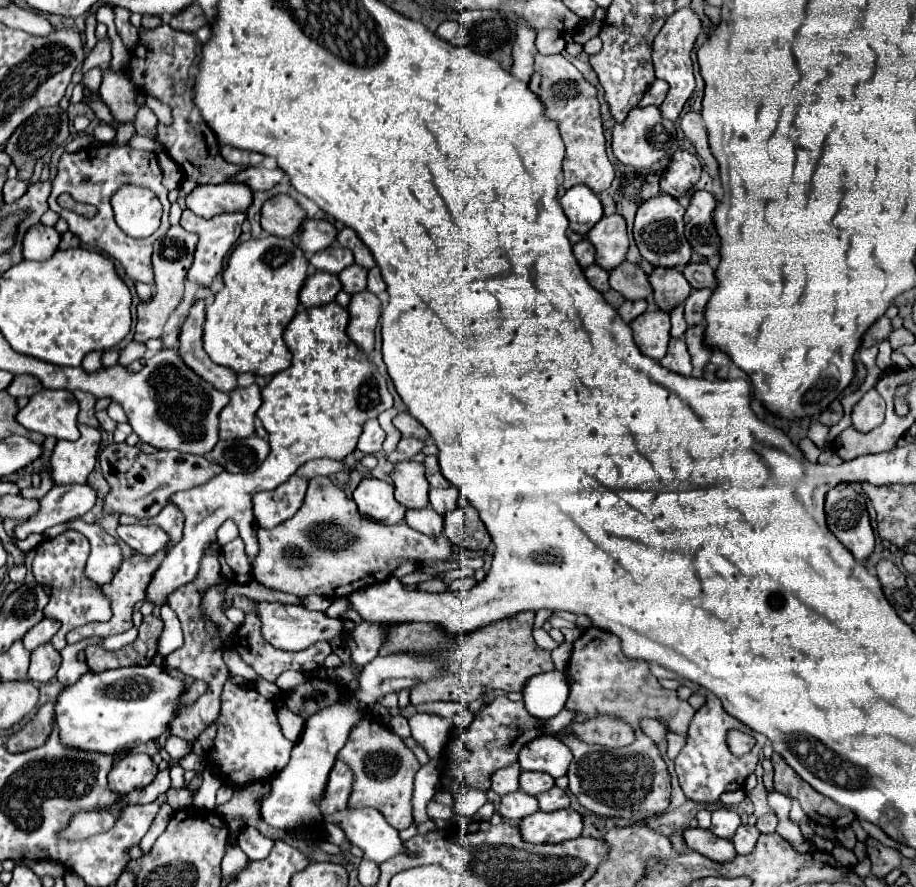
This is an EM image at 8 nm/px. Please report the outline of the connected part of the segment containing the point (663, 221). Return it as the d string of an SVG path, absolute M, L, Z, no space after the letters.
M657 195L649 201L645 201L637 215L635 215L635 227L633 237L639 247L639 253L643 259L647 259L651 265L661 267L683 267L691 259L691 245L687 243L683 235L683 207L681 203L671 195Z

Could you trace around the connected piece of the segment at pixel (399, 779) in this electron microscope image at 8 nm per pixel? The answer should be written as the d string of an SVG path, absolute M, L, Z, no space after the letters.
M373 713L363 715L357 727L353 727L353 733L349 733L345 747L339 751L339 759L345 761L355 773L349 809L373 807L381 811L383 817L399 831L407 829L413 823L413 777L419 771L421 763L399 735L395 735L389 727L379 723Z

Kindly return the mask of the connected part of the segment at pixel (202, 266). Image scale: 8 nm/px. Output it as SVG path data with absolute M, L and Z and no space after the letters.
M185 209L183 215L181 215L181 221L179 225L185 229L185 231L193 231L199 235L199 241L197 241L197 249L195 249L195 261L187 273L187 279L191 283L197 283L199 287L211 287L211 281L215 279L215 275L221 271L221 263L223 263L223 257L229 253L229 249L233 247L233 243L239 239L241 235L241 225L245 221L245 213L223 213L223 215L217 215L213 219L203 219L203 217L197 217L193 211Z

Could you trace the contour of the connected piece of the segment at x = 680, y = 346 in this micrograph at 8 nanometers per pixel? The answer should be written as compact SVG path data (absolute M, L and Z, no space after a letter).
M671 339L669 341L669 351L667 355L659 361L663 367L681 373L681 375L691 375L693 365L691 365L691 355L687 351L685 339Z

